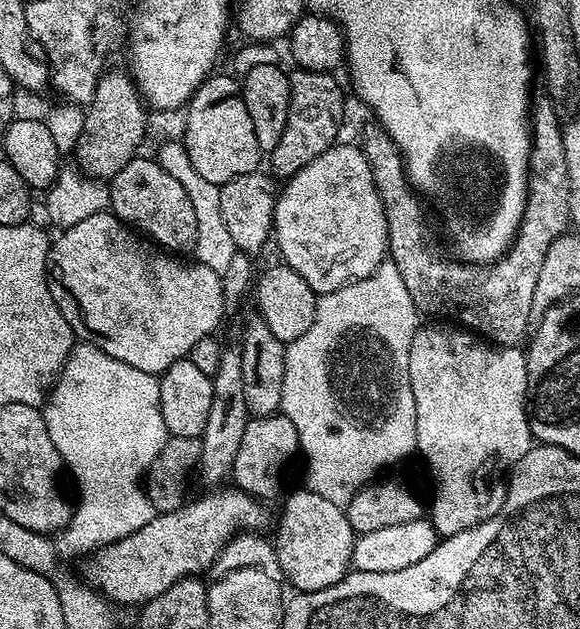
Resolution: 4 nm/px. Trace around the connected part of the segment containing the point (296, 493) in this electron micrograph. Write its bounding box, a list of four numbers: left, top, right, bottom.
[272,488,355,592]

